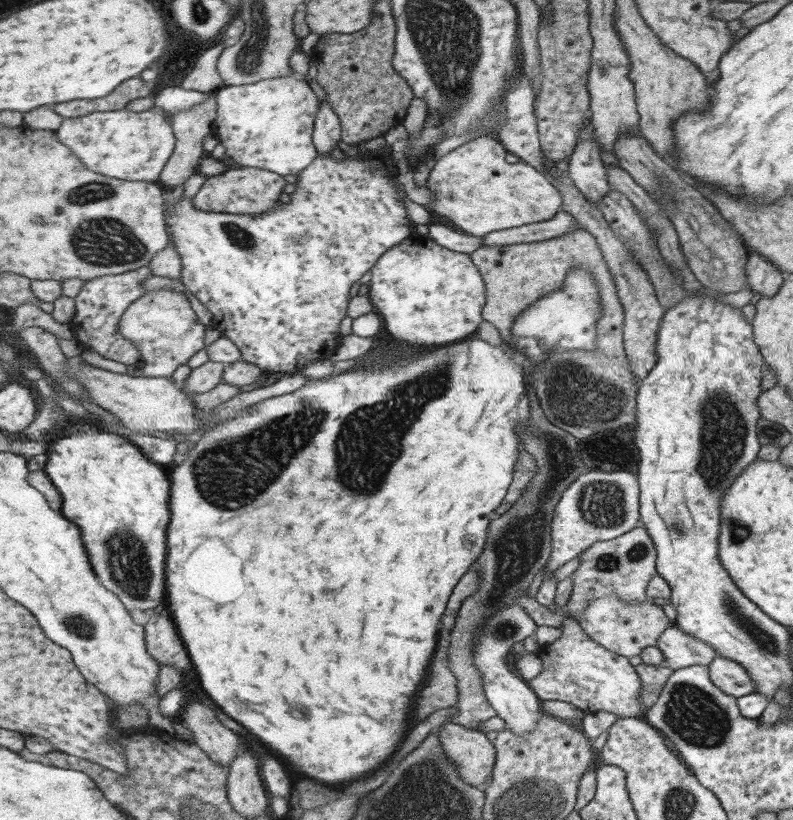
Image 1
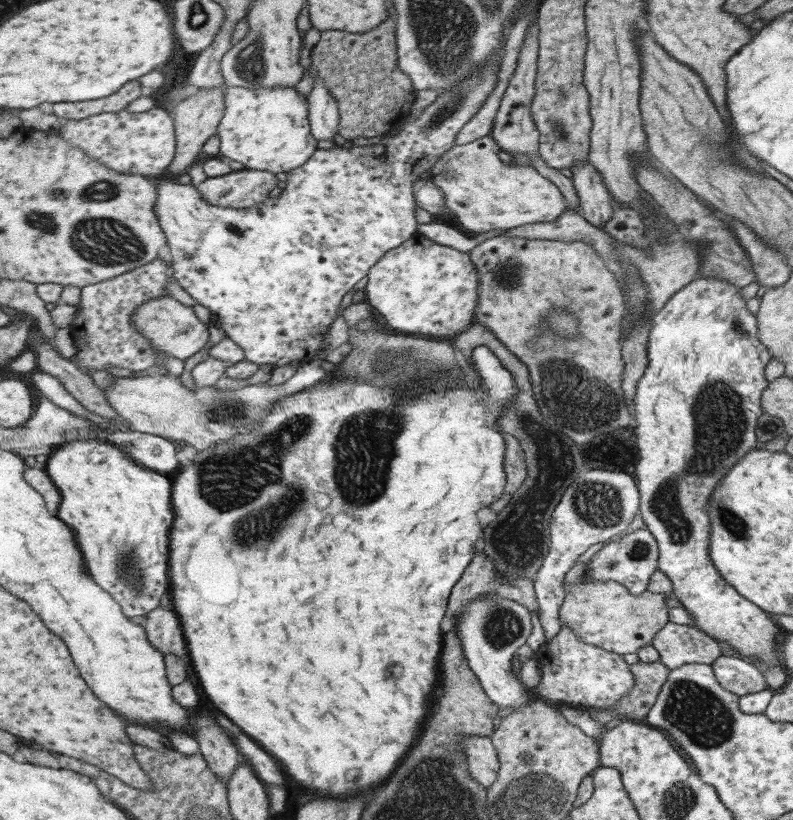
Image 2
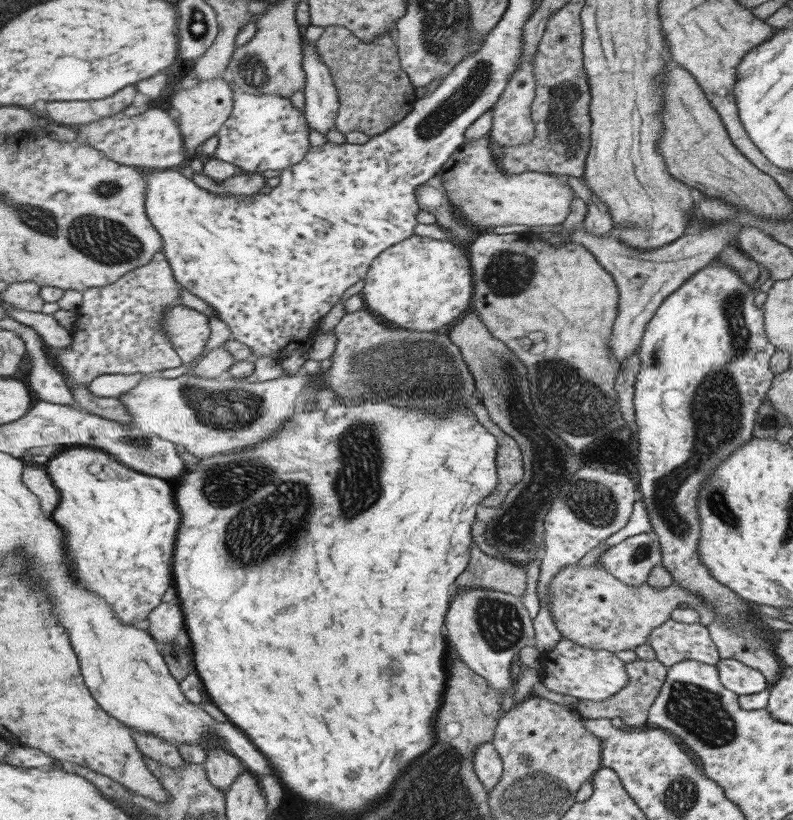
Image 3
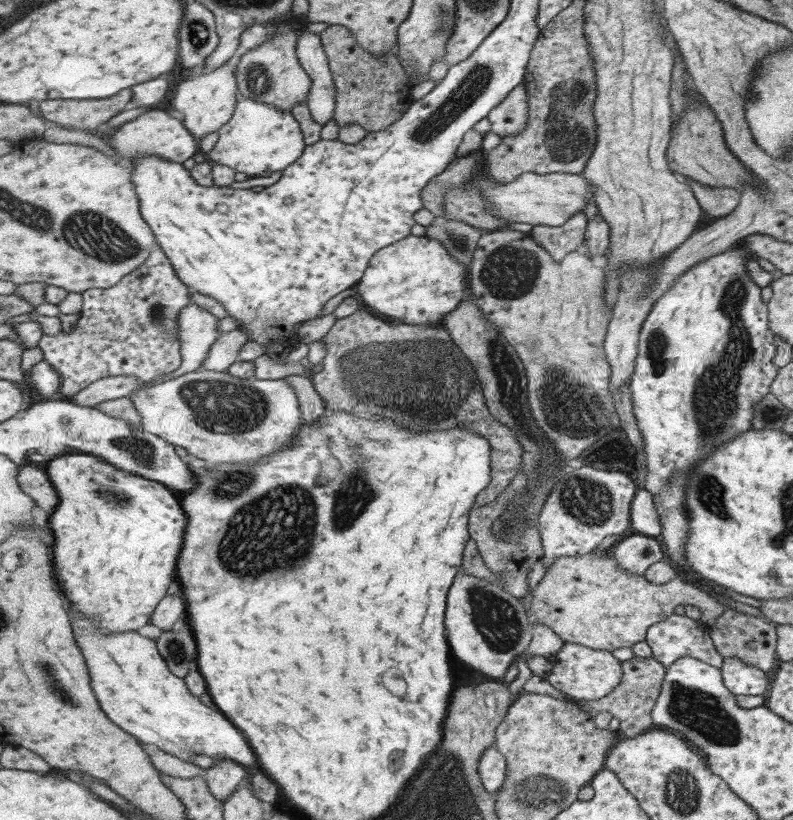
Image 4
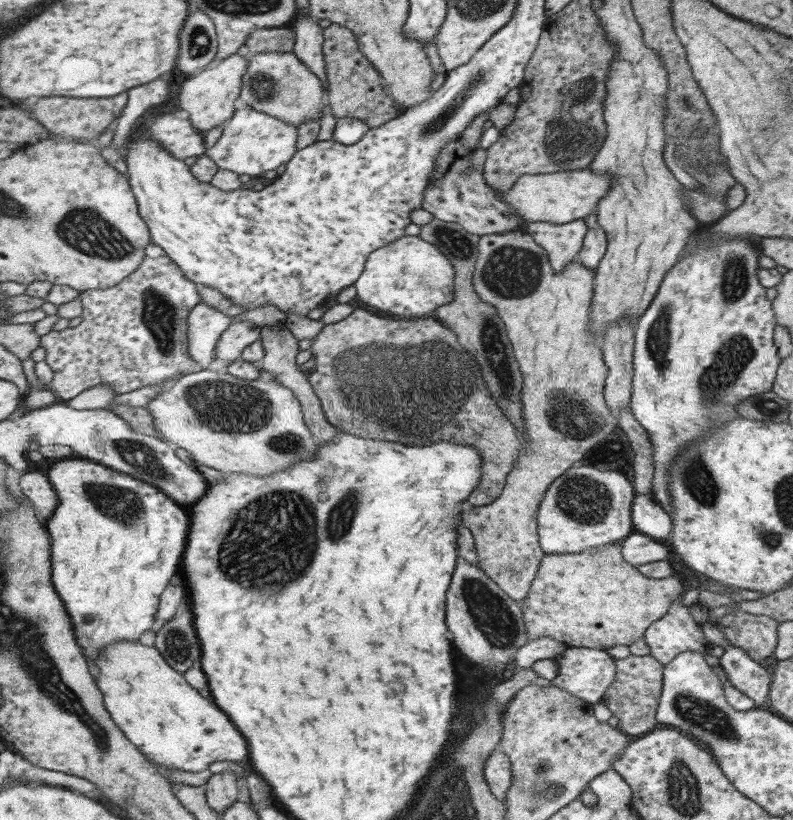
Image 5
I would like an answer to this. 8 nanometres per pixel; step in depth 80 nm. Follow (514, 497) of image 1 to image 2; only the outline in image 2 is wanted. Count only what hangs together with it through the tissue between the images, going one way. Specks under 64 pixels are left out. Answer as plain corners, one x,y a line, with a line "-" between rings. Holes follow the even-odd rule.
504,433
507,443
506,473
507,486
501,498
499,498
491,509
497,514
510,506
511,501
523,483
528,479
530,470
527,462
526,450
523,450
520,440
512,434

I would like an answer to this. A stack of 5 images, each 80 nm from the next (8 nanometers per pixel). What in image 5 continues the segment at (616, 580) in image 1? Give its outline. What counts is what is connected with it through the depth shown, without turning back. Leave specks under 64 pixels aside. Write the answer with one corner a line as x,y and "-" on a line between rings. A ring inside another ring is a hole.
632,532
618,543
623,561
635,568
668,557
669,546
666,542
651,539
640,533

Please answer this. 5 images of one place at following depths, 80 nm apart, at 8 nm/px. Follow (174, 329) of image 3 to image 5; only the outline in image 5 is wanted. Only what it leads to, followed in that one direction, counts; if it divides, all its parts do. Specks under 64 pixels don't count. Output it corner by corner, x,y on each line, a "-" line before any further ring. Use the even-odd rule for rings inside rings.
199,303
188,318
188,343
190,353
196,362
192,372
205,370
216,360
218,342
233,324
231,316
219,312
214,306

